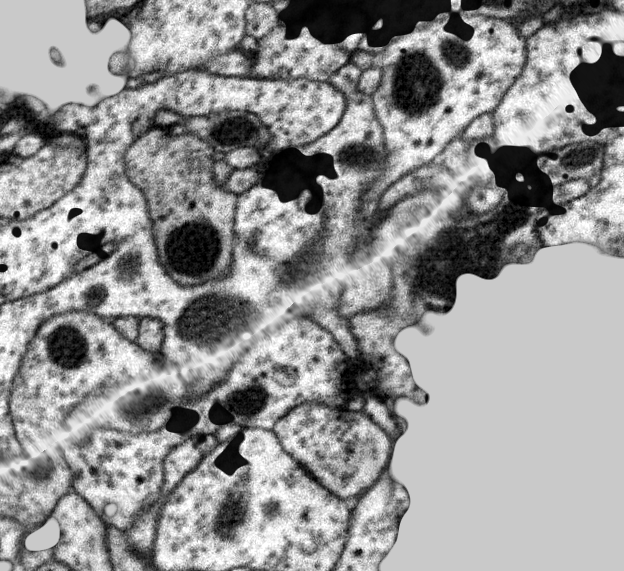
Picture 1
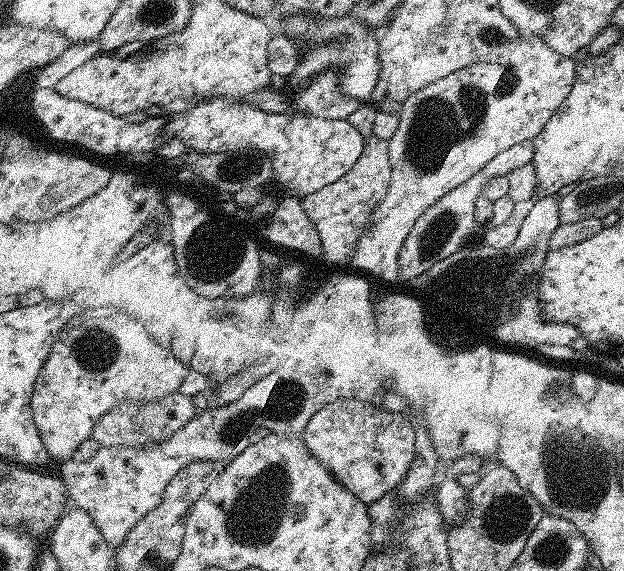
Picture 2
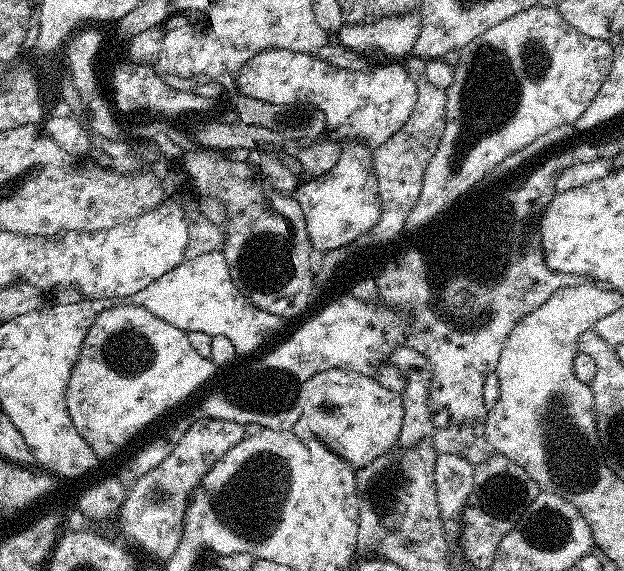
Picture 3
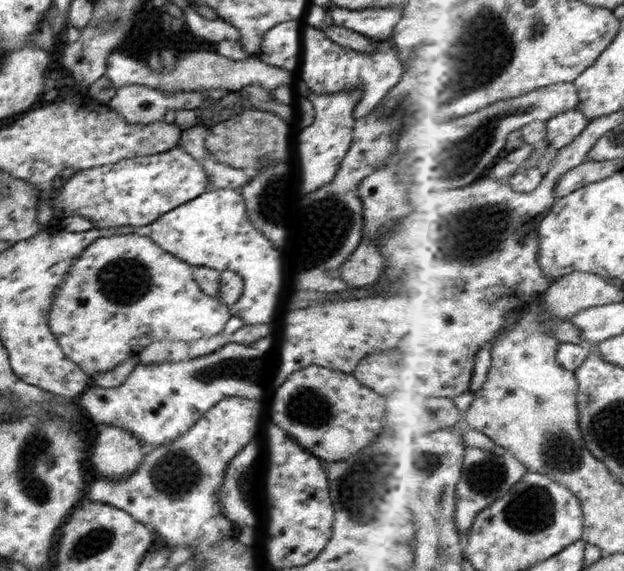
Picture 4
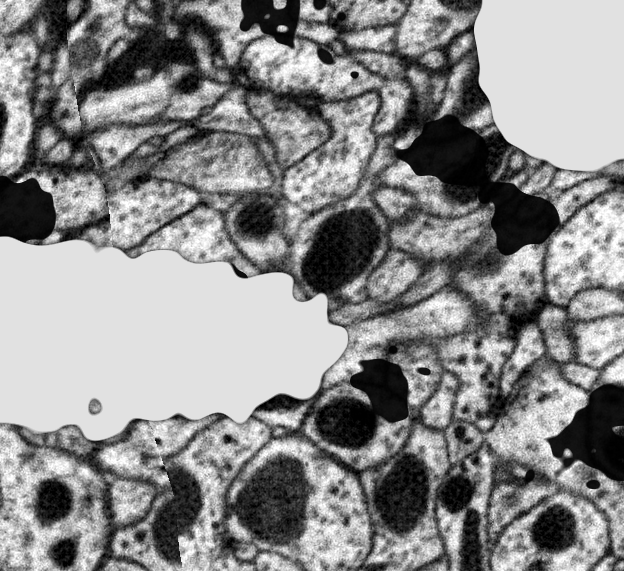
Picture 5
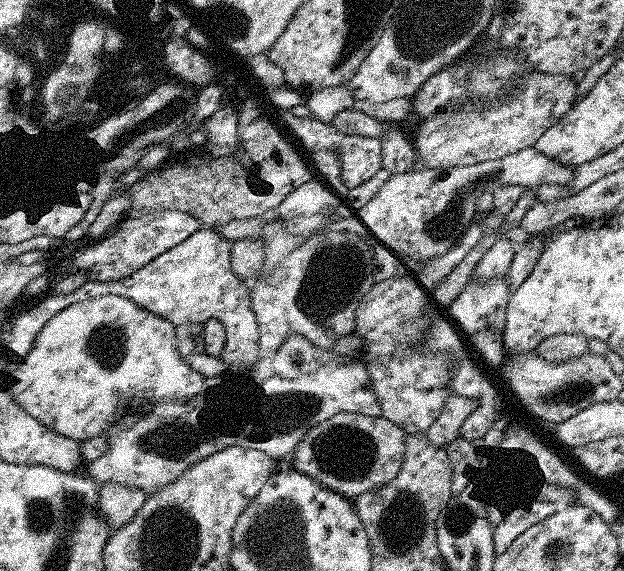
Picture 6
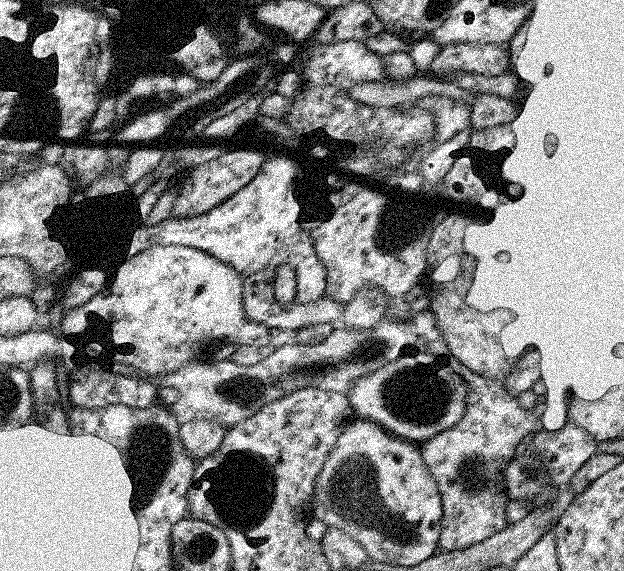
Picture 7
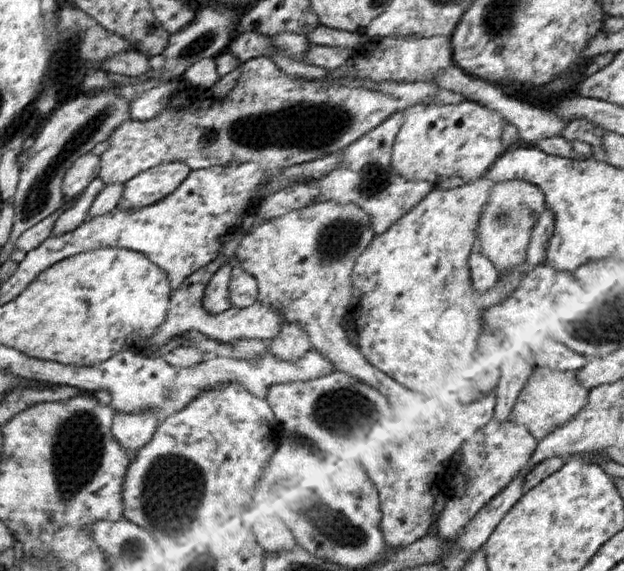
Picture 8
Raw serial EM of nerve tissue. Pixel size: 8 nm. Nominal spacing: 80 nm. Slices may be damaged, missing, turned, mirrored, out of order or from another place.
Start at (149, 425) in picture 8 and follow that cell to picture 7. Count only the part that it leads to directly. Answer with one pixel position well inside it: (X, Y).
(202, 439)

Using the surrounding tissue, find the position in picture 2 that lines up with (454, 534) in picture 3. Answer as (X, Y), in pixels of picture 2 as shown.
(459, 561)

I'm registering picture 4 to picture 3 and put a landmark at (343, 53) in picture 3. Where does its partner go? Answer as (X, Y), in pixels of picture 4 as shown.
(330, 25)

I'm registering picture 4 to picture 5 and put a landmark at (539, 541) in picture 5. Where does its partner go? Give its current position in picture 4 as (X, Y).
(517, 519)

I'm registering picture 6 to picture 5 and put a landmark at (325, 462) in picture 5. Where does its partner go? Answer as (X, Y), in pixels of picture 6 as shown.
(322, 493)

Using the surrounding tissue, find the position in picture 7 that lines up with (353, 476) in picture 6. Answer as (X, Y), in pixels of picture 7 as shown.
(422, 421)

